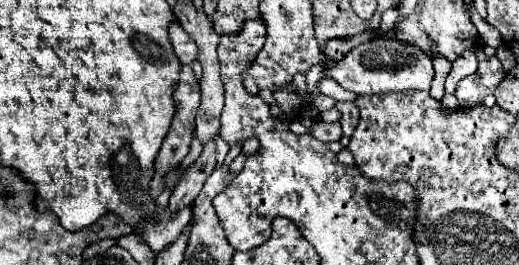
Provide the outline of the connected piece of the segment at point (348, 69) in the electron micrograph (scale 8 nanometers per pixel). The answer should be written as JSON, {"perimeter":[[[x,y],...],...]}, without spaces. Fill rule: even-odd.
{"perimeter":[[[375,38],[353,48],[343,60],[325,72],[325,76],[335,78],[343,88],[355,94],[383,94],[383,92],[429,92],[435,78],[433,62],[427,52],[415,48],[415,44],[399,42],[395,38]]]}

